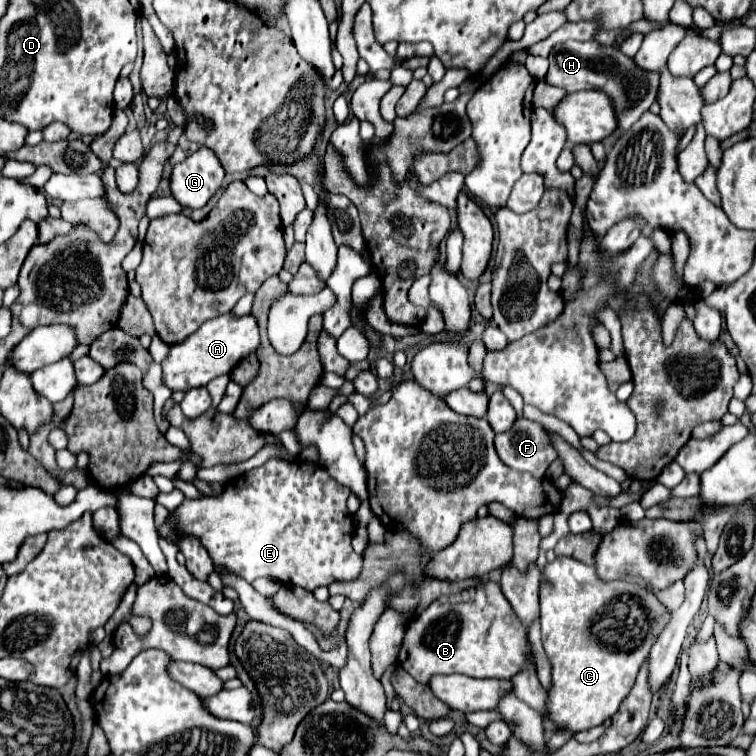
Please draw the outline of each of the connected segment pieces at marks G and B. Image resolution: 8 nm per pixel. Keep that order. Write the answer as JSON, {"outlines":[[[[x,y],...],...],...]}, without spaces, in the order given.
{"outlines":[[[[201,148],[173,166],[169,188],[183,208],[203,208],[217,192],[225,170],[207,148]]],[[[481,580],[473,588],[431,602],[407,624],[399,652],[399,664],[423,684],[435,674],[455,672],[473,678],[509,680],[529,662],[531,648],[525,628],[493,580]]]]}

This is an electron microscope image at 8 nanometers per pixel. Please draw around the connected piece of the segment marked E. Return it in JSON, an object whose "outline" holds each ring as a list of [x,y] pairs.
{"outline":[[[279,458],[267,460],[263,466],[237,476],[227,484],[221,496],[205,496],[201,500],[185,500],[173,514],[169,522],[165,522],[157,534],[179,546],[181,538],[195,536],[201,546],[209,552],[215,570],[221,572],[221,566],[235,576],[253,582],[261,576],[271,576],[283,584],[301,586],[305,590],[315,590],[317,586],[329,586],[337,580],[353,580],[359,576],[363,558],[353,552],[351,536],[353,536],[353,516],[349,514],[345,502],[351,490],[337,484],[327,470],[319,468],[319,464],[311,462],[283,462]]]}

